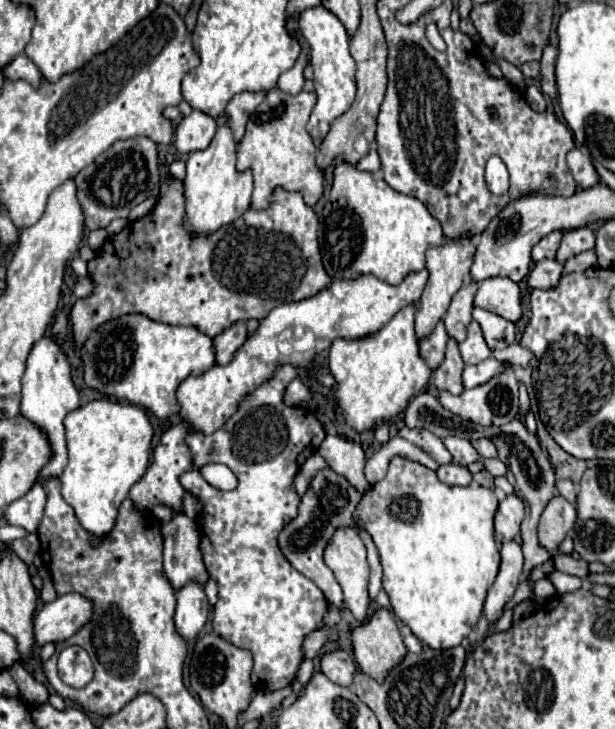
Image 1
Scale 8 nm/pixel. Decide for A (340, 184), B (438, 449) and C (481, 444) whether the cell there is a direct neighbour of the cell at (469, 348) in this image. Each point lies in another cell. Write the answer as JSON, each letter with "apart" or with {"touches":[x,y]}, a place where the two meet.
{"A":"apart","B":"apart","C":"apart"}

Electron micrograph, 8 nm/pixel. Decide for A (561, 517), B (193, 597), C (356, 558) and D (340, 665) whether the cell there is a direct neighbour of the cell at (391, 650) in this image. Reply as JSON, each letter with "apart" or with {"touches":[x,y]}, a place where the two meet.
{"A":"apart","B":"apart","C":{"touches":[365,618]},"D":{"touches":[354,660]}}

